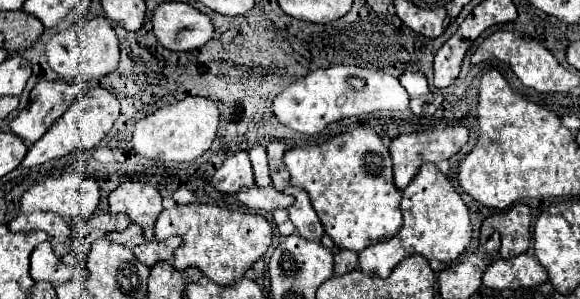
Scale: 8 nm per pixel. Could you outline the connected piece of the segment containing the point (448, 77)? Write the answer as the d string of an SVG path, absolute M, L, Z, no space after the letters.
M455 32L435 54L435 86L437 88L447 88L453 84L453 80L461 72L461 64L467 52L467 44L463 44L465 32Z

